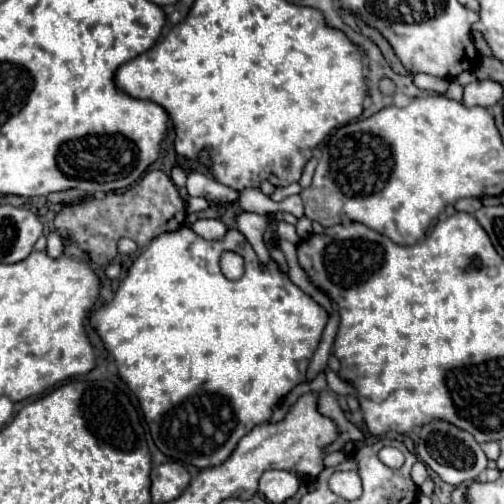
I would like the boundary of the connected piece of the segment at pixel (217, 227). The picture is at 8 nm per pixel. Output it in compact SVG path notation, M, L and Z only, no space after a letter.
M196 220L190 228L206 240L222 238L222 234L228 230L228 226L222 220Z

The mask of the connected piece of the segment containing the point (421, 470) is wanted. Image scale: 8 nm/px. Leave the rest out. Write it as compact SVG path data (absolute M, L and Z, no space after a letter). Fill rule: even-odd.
M418 460L412 467L411 478L418 486L420 486L428 478L428 469L422 461Z

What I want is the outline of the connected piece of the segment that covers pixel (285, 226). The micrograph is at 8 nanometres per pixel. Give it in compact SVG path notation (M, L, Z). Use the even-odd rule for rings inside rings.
M278 222L276 234L278 234L278 238L284 238L284 240L288 240L292 244L298 244L300 242L300 238L296 234L296 228L292 224L288 224L288 222Z

